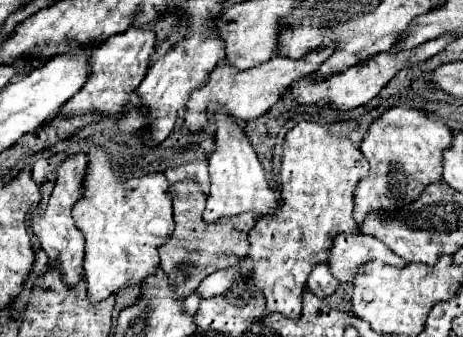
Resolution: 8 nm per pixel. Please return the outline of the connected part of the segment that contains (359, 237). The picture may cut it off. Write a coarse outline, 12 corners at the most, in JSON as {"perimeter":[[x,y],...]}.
{"perimeter":[[343,233],[329,249],[331,273],[353,281],[357,267],[371,259],[407,265],[379,239]]}

